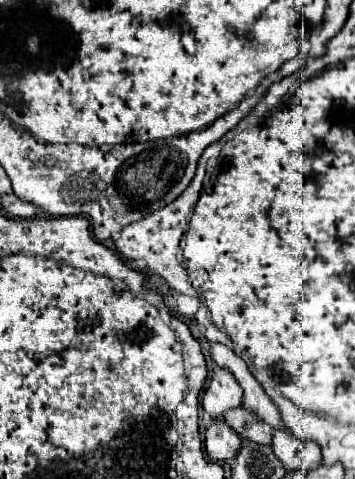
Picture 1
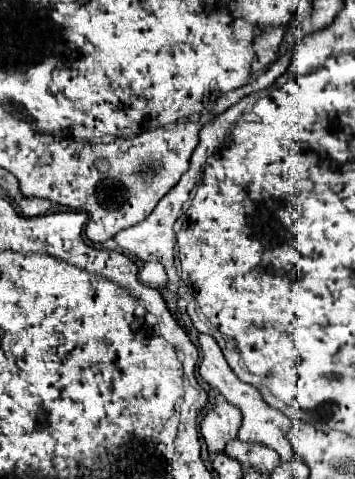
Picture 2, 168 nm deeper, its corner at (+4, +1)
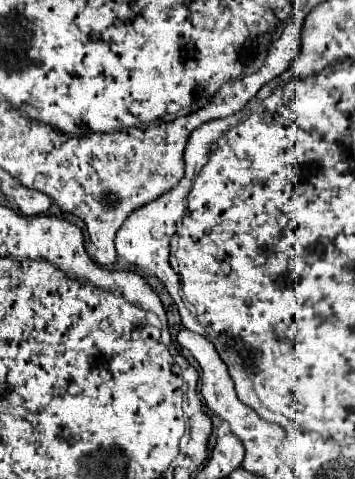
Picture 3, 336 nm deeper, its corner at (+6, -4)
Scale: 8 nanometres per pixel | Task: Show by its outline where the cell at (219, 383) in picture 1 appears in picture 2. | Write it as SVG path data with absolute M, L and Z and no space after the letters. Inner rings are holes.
M216 400L214 406L204 410L200 432L208 444L210 454L224 452L226 444L238 436L240 414L226 400Z

